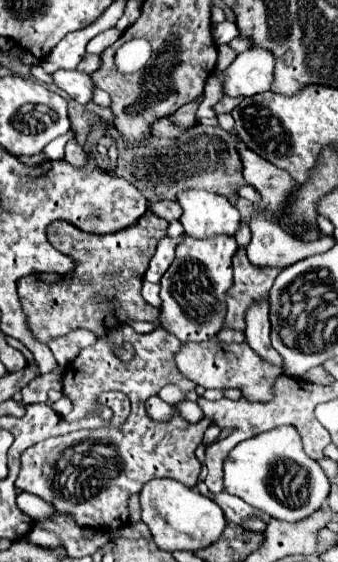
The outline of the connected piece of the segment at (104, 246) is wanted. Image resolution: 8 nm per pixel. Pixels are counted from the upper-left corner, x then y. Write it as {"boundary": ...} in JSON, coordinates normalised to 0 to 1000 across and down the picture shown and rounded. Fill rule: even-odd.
{"boundary":[[[453,379],[429,383],[405,404],[382,404],[382,411],[346,418],[263,418],[198,393],[157,393],[139,404],[139,425],[169,447],[210,454],[228,464],[228,479],[198,486],[175,507],[121,504],[104,489],[80,489],[53,500],[62,546],[98,600],[139,614],[222,585],[263,585],[299,600],[311,589],[364,578],[382,568],[470,578],[476,550],[429,539],[411,514],[464,432],[494,418],[494,404],[500,397]]]}

